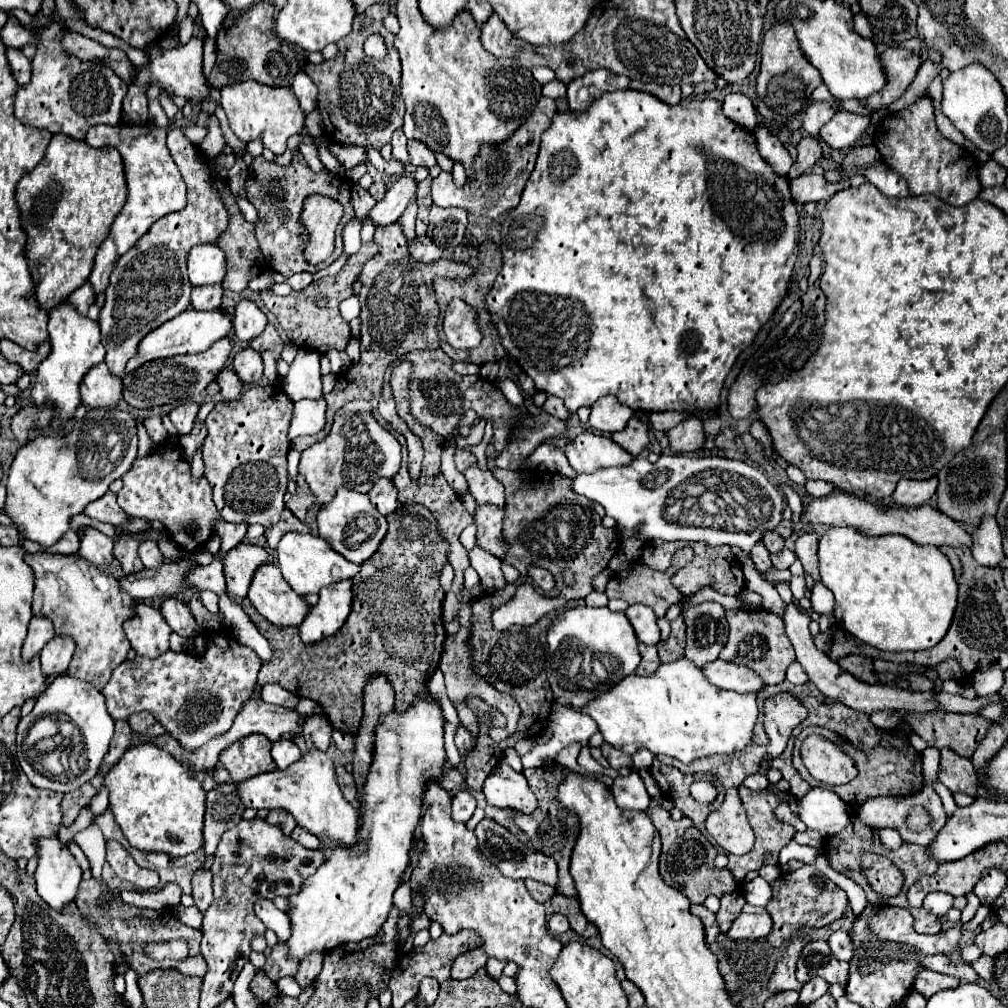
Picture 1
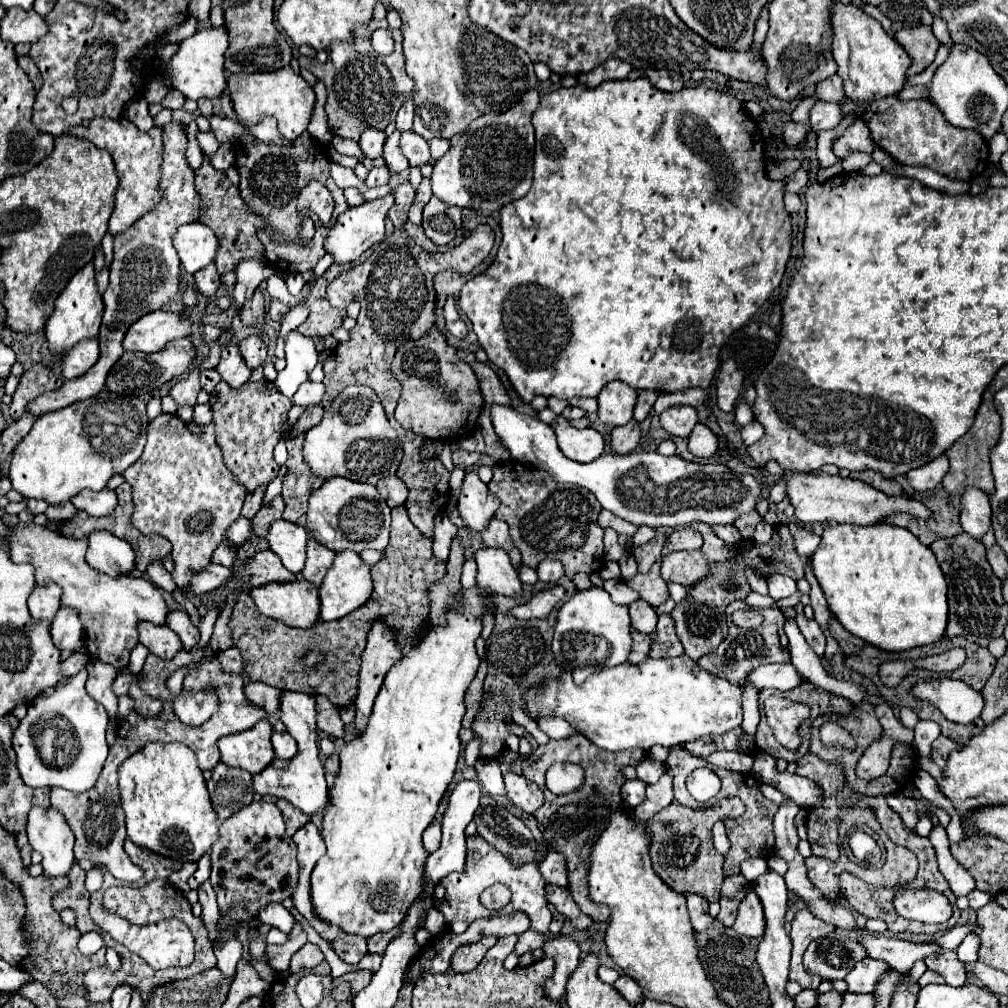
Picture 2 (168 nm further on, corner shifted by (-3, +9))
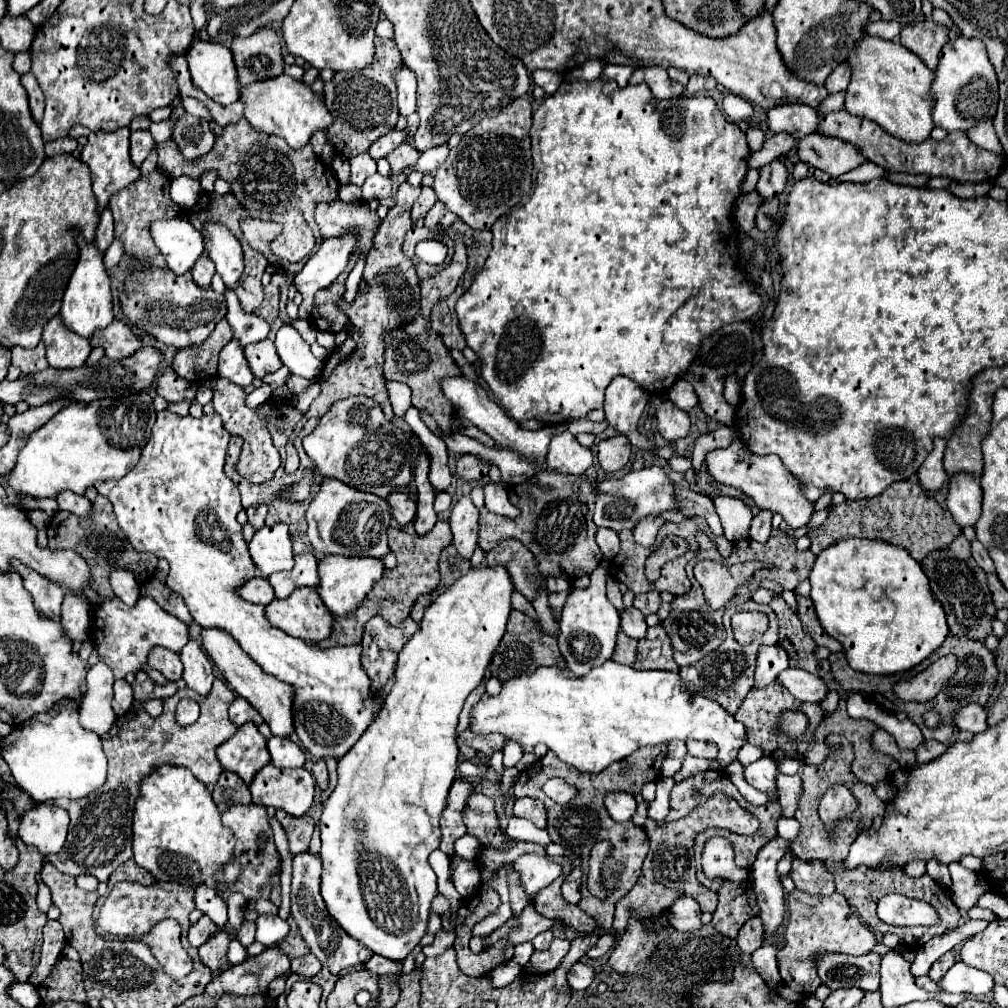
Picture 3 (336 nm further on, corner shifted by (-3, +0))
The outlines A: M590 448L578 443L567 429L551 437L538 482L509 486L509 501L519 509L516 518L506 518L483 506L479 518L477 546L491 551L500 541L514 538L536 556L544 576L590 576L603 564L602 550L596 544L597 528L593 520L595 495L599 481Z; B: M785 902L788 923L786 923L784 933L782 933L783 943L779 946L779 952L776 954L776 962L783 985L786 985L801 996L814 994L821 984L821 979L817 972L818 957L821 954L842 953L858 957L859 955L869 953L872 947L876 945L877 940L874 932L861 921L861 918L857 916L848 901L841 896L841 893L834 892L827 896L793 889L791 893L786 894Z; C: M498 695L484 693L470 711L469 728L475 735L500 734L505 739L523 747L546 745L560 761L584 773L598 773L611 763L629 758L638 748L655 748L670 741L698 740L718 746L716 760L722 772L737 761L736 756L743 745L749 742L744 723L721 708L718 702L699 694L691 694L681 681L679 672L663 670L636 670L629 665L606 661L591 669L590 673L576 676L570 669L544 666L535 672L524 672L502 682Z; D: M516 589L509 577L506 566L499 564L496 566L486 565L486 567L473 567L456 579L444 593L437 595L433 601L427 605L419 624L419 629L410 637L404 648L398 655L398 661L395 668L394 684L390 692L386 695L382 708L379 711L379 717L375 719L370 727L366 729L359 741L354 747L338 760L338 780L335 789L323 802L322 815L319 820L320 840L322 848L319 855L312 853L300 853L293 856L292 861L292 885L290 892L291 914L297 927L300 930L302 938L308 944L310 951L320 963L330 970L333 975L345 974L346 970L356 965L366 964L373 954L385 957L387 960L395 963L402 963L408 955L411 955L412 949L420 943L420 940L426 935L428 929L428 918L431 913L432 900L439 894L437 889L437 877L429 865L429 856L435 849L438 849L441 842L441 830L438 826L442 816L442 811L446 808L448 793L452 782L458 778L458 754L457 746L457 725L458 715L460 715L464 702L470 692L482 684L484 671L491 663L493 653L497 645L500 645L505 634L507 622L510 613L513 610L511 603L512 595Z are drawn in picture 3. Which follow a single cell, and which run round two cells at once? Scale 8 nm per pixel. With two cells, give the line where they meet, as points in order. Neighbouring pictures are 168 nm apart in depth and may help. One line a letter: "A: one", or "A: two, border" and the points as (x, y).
A: two, border (591, 466), (580, 474), (574, 475), (542, 469)
B: one
C: one
D: two, border (319, 855), (321, 862), (320, 894), (327, 912), (353, 938), (359, 940), (373, 953)

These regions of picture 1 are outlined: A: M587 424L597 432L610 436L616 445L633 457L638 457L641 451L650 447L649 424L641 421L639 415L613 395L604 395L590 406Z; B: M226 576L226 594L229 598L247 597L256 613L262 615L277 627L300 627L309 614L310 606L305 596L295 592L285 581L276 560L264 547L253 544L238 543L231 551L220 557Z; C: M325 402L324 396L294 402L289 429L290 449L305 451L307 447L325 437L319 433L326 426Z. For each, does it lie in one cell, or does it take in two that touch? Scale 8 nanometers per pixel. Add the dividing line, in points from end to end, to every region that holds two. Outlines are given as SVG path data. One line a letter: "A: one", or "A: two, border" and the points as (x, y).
A: two, border (636, 414), (623, 428), (609, 435)
B: two, border (275, 564), (265, 564), (254, 573), (247, 589), (247, 596)
C: two, border (318, 433), (299, 435), (291, 441)

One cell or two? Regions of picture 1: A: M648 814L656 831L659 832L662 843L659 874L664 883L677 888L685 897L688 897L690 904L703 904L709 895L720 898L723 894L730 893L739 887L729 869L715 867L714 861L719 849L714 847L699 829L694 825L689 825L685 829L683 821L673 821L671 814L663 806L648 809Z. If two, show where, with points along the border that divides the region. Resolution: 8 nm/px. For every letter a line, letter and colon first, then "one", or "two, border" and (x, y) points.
A: one

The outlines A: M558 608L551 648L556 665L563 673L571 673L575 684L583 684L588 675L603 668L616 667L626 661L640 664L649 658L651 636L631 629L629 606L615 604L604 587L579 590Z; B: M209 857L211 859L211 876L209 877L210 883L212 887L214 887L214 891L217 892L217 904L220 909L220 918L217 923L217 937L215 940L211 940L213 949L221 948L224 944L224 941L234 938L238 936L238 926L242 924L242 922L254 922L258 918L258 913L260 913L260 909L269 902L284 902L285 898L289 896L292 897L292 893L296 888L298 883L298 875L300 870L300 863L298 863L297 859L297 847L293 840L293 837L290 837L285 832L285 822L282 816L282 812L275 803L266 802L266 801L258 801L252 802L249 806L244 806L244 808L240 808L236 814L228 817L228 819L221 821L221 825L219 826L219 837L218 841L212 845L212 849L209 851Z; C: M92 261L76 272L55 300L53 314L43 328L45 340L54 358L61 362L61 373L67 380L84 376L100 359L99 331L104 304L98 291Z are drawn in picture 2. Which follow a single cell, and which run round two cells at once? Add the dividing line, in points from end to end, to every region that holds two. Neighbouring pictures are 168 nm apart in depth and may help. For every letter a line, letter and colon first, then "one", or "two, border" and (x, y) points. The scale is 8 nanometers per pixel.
A: two, border (631, 629), (632, 645), (627, 661)
B: one
C: two, border (98, 339), (86, 338), (78, 341), (63, 355), (61, 361)

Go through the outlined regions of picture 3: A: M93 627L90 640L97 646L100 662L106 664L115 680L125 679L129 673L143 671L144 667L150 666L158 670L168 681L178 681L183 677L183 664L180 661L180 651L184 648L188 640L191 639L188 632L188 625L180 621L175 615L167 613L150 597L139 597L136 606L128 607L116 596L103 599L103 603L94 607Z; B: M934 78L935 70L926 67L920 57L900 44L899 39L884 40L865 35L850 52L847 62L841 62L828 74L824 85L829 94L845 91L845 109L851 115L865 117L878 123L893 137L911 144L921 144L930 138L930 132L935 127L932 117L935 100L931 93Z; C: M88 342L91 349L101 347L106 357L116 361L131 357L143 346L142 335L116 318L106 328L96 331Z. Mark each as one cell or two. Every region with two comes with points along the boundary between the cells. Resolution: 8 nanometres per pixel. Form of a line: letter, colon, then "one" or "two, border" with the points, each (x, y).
A: two, border (178, 654), (162, 646), (156, 646), (148, 653), (148, 664)
B: two, border (847, 62), (850, 67), (850, 78), (846, 90)
C: one

